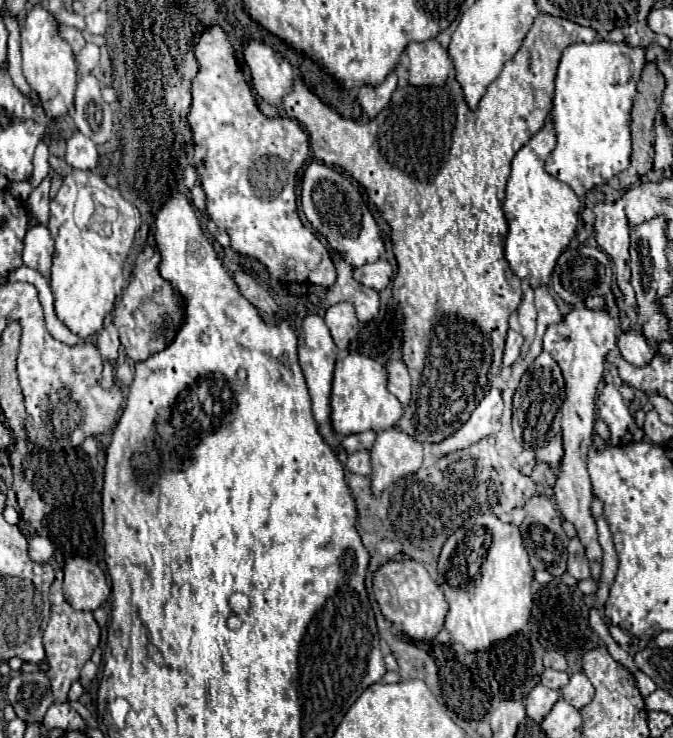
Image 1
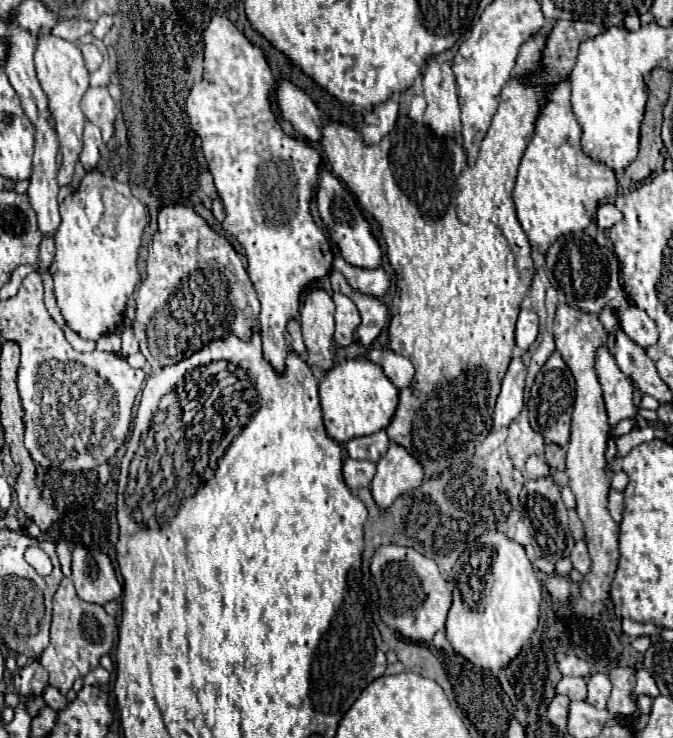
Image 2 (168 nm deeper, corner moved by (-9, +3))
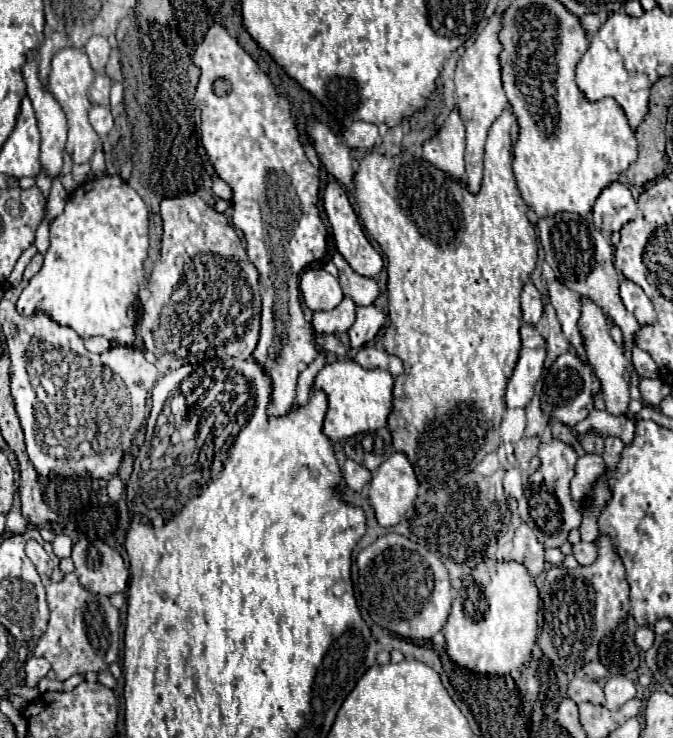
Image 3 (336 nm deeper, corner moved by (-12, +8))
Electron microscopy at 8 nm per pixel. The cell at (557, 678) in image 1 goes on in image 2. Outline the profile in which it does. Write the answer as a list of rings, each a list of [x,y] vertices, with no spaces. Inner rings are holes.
[[[563,677],[557,685],[557,693],[569,697],[571,701],[585,701],[587,699],[587,685],[583,677]]]

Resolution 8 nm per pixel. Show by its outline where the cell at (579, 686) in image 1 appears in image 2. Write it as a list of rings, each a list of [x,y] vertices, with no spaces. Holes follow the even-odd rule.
[[[593,673],[587,681],[587,701],[597,707],[597,709],[605,709],[607,707],[607,699],[609,699],[609,691],[611,691],[611,683],[609,677],[603,673]]]

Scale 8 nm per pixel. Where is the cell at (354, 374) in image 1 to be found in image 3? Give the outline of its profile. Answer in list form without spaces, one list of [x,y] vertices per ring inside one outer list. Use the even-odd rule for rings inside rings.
[[[336,360],[326,364],[314,378],[314,388],[322,388],[328,396],[324,434],[332,442],[340,442],[358,432],[372,432],[384,428],[392,410],[392,386],[394,378],[388,370],[366,370],[354,360]]]

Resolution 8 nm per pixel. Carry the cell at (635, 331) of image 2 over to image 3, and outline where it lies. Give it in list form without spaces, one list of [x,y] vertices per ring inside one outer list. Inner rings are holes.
[[[622,280],[620,296],[622,296],[622,302],[624,302],[626,310],[632,312],[642,326],[648,326],[648,324],[656,322],[656,312],[652,308],[652,302],[648,300],[648,296],[642,292],[640,286],[636,286],[630,280]]]

